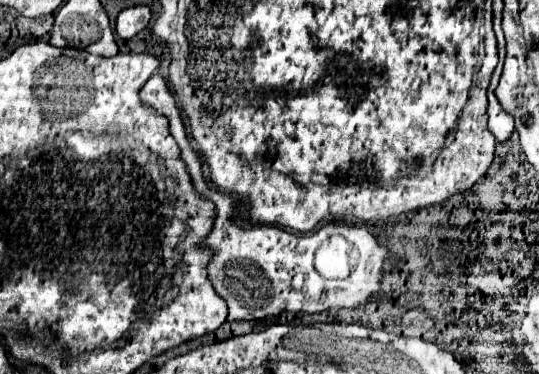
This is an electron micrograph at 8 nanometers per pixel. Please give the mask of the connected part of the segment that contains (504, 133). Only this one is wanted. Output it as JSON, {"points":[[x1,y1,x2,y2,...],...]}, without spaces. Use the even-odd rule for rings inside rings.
{"points":[[499,58,499,64,493,72,493,78,491,78,491,86,489,86,489,108,487,108,487,114,489,114,489,130,493,132,493,136,497,138,497,142,503,142,511,136,513,132,513,118,503,112,497,96,495,96,495,88,497,88,497,82,499,82,499,76,501,76,501,70,503,70,503,58]]}

